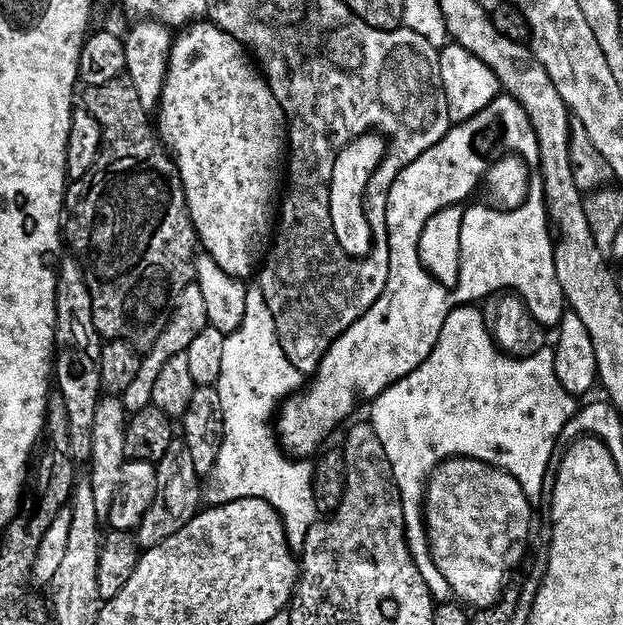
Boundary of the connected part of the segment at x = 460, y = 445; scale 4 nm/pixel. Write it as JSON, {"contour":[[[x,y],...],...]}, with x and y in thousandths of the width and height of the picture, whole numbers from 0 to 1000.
{"contour":[[[759,486],[735,488],[719,502],[716,515],[709,520],[700,549],[687,570],[660,597],[648,600],[640,610],[629,611],[616,627],[607,630],[605,635],[592,643],[594,667],[591,667],[591,677],[604,690],[604,702],[610,702],[610,715],[616,715],[616,728],[623,728],[623,747],[629,747],[629,766],[642,786],[642,805],[648,818],[648,850],[652,851],[655,888],[661,891],[661,901],[668,901],[668,914],[674,914],[674,922],[681,926],[681,939],[687,939],[687,952],[698,965],[721,963],[729,955],[729,947],[719,933],[719,926],[713,926],[713,920],[706,920],[706,914],[700,907],[700,894],[693,894],[693,882],[690,880],[690,861],[681,826],[681,797],[684,794],[684,779],[690,758],[695,757],[706,739],[716,738],[722,731],[756,731],[764,738],[775,738],[780,744],[795,744],[798,750],[806,750],[815,760],[822,760],[828,766],[828,773],[835,773],[835,779],[841,786],[844,797],[851,800],[852,810],[864,811],[864,806],[872,806],[873,802],[868,786],[872,784],[875,755],[886,744],[883,730],[889,725],[889,710],[899,706],[902,699],[905,677],[912,677],[912,670],[920,667],[925,659],[925,646],[921,648],[923,637],[912,626],[905,626],[905,619],[896,616],[888,557],[872,555],[860,560],[859,565],[831,570],[820,568],[812,562],[811,565],[804,565],[793,554],[791,544],[795,546],[795,541],[790,538],[785,525],[780,528],[780,514],[774,509],[774,501],[767,496],[767,491],[762,491]]]}

